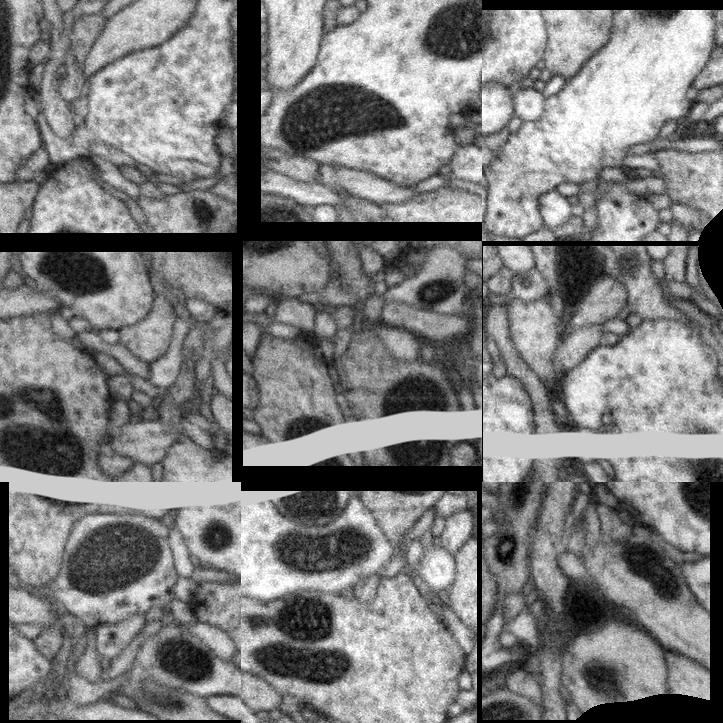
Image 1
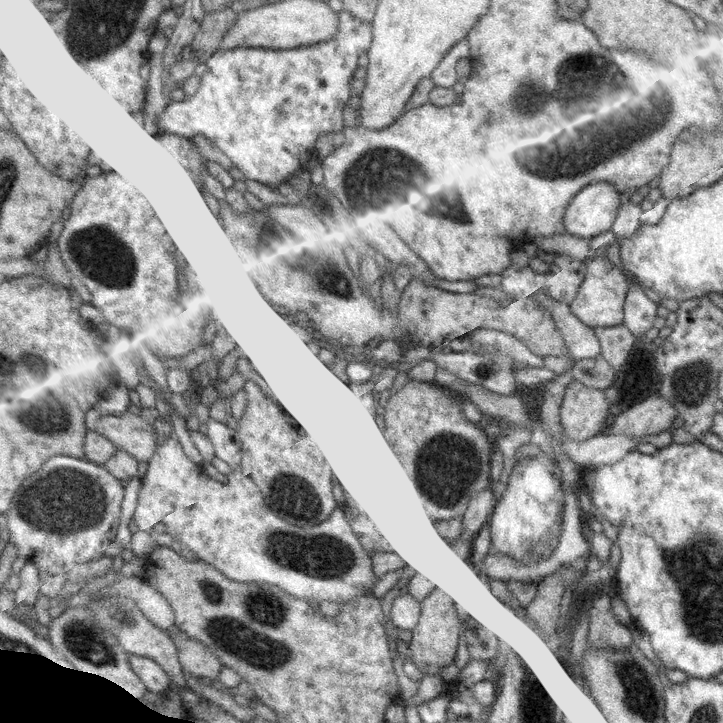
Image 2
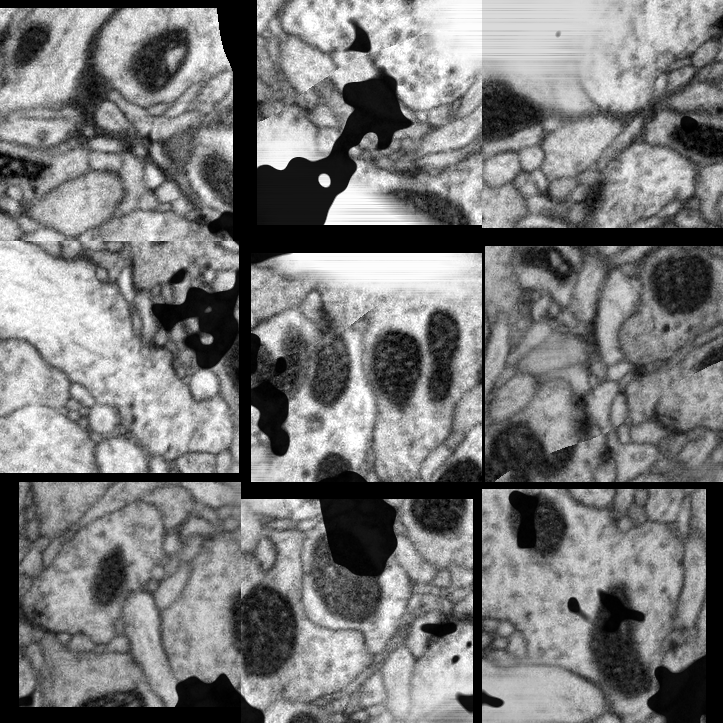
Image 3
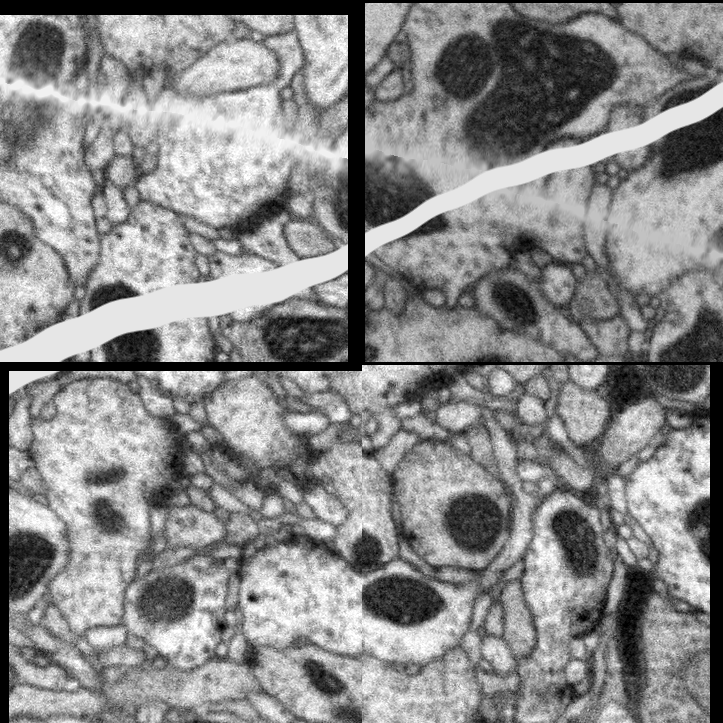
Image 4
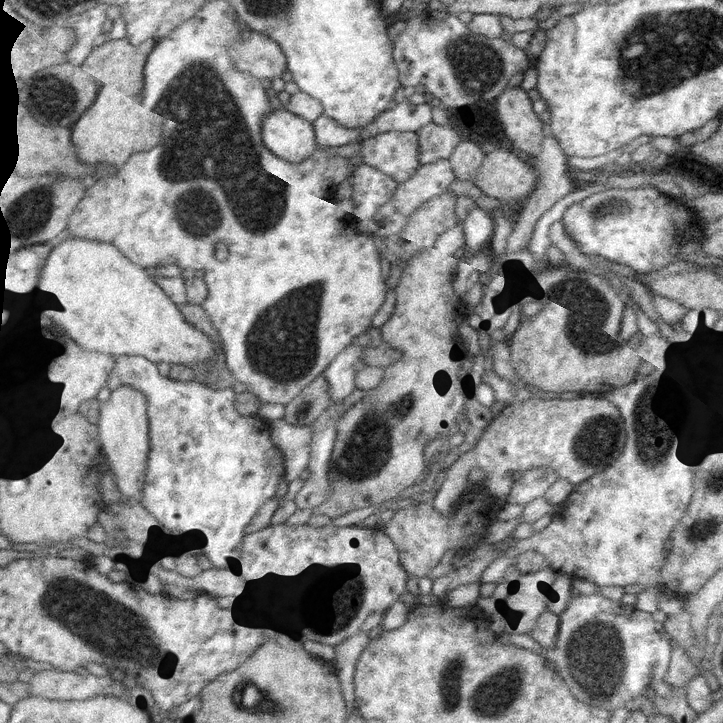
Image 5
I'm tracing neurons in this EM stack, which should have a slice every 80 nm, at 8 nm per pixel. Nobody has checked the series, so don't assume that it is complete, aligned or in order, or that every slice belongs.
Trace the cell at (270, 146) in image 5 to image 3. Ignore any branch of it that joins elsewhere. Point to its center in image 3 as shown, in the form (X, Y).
(123, 464)

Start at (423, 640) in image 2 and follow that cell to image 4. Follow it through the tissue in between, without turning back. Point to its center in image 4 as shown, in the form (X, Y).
(519, 633)

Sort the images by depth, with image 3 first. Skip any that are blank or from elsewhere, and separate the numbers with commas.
3, 1, 2, 5, 4

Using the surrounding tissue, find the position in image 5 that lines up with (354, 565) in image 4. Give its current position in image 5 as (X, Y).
(604, 467)

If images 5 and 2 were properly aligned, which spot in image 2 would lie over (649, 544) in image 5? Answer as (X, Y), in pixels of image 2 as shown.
(197, 544)

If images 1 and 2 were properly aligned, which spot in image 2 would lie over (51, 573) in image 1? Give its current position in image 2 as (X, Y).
(1, 496)

